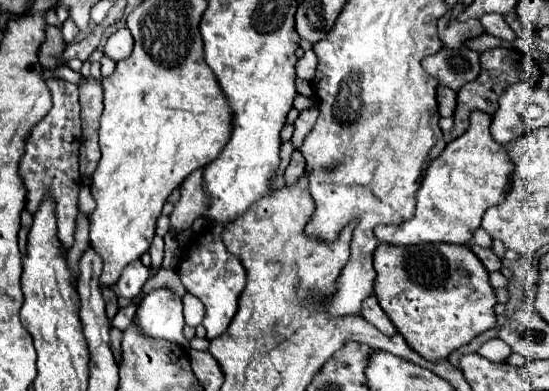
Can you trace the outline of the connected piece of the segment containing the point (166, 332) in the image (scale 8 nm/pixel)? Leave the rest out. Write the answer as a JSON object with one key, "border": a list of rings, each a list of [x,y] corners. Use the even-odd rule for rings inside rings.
{"border":[[[167,287],[151,291],[143,297],[141,305],[137,307],[137,323],[141,327],[141,333],[147,337],[167,339],[189,347],[187,339],[181,333],[185,325],[181,297]]]}

